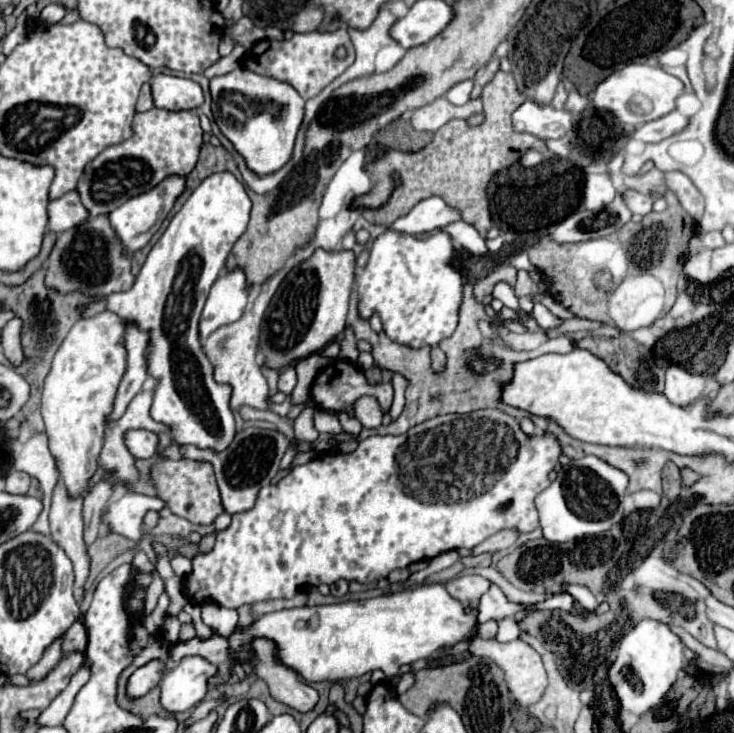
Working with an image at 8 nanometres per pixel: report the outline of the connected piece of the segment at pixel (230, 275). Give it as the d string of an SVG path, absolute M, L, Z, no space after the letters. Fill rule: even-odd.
M242 267L222 271L214 281L208 301L200 317L200 337L208 337L214 329L238 321L248 303L248 281Z

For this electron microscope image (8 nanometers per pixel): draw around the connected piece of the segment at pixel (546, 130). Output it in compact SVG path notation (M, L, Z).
M524 101L512 115L514 129L532 133L540 139L562 139L574 129L574 117L566 109L554 109L552 105L534 105Z

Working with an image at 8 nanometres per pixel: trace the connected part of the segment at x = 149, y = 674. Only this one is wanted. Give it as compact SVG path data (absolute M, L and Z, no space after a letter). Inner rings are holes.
M150 661L148 665L140 667L128 681L128 695L130 697L140 697L144 693L148 693L152 687L158 685L158 681L162 679L162 663L160 661Z

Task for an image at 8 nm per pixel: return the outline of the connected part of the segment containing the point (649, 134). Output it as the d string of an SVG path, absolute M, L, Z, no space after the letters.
M672 111L672 113L656 119L656 121L646 123L644 127L636 129L632 133L632 137L640 139L640 141L646 141L646 143L658 143L662 139L668 139L668 137L680 133L688 125L688 121L690 119L686 115L682 115L680 111Z

